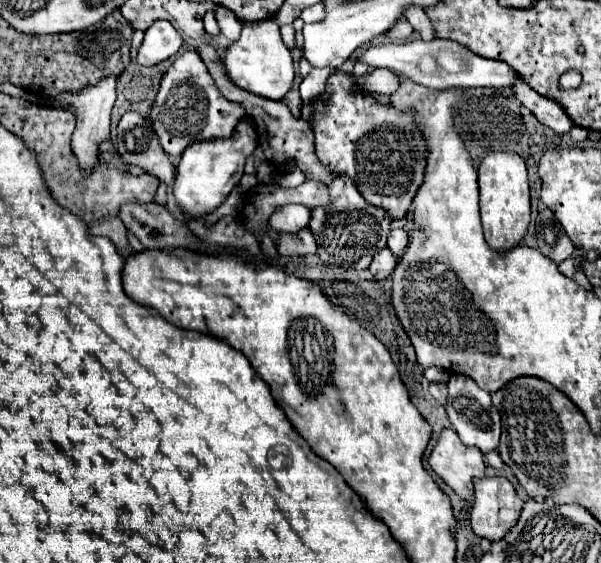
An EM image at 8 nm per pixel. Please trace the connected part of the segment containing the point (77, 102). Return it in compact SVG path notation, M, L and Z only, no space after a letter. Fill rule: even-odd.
M108 77L108 79L102 79L94 87L82 89L76 95L66 93L56 99L50 99L50 103L54 103L54 105L72 105L76 109L76 129L72 133L72 151L74 151L74 155L78 159L78 167L82 167L84 175L90 175L92 169L100 163L98 145L106 137L110 137L110 111L112 111L114 99L116 99L116 81L118 81L116 77Z

